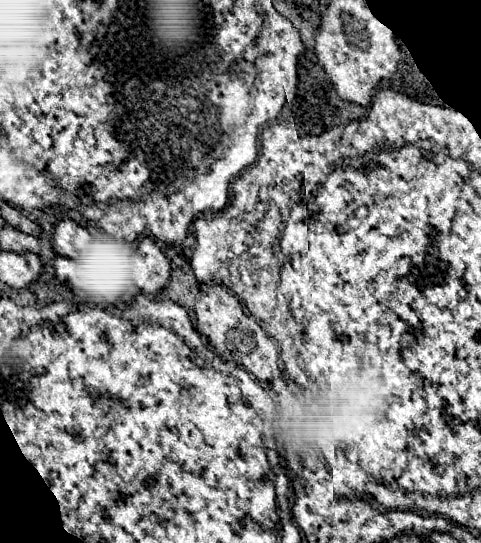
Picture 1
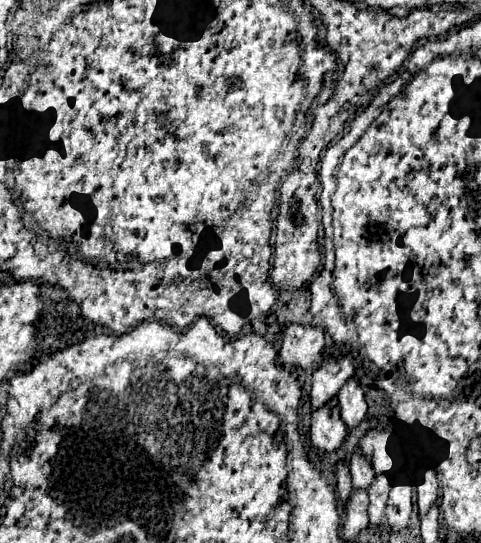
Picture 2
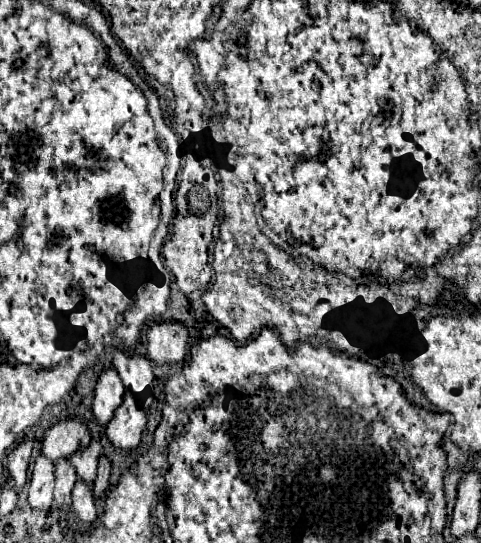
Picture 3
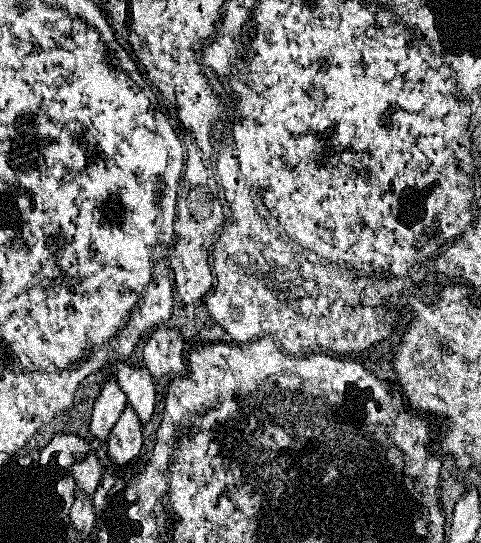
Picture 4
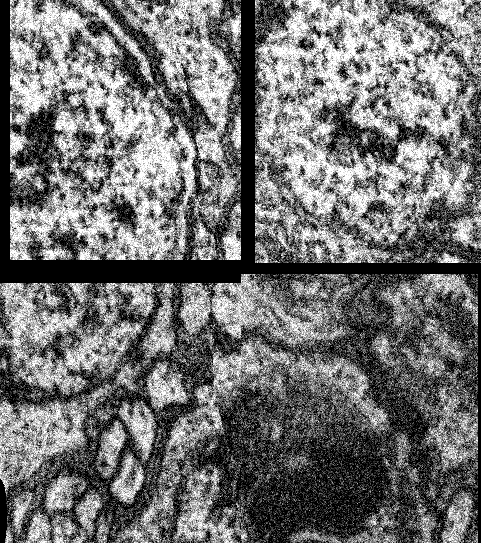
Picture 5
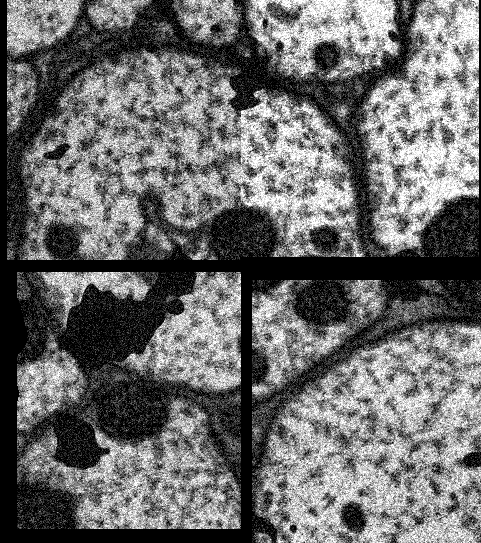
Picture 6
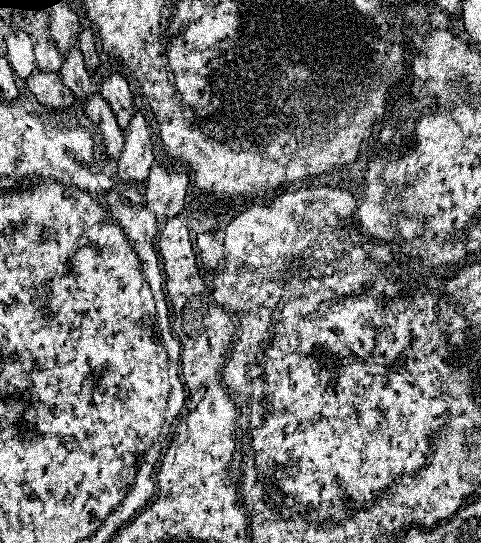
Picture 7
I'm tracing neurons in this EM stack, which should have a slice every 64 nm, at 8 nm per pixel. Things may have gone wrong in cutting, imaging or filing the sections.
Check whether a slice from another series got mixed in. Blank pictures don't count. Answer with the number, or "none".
6

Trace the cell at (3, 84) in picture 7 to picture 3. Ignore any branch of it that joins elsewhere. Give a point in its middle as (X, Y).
(19, 461)

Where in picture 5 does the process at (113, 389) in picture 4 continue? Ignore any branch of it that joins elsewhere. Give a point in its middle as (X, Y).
(114, 441)

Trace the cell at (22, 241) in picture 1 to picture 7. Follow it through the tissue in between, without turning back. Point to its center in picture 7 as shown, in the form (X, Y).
(76, 77)

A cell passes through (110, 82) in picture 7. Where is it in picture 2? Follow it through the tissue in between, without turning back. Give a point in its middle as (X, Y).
(326, 434)

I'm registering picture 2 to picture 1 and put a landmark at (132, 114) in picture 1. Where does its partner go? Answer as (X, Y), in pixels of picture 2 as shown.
(192, 444)

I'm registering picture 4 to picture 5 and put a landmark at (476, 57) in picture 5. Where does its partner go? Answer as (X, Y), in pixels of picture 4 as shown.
(464, 80)

